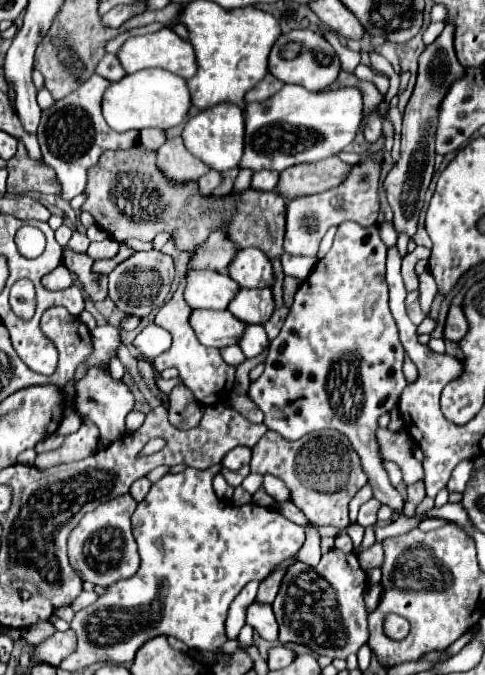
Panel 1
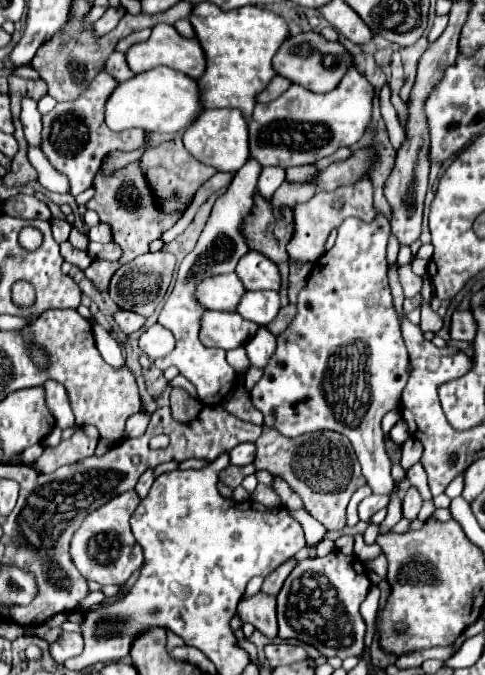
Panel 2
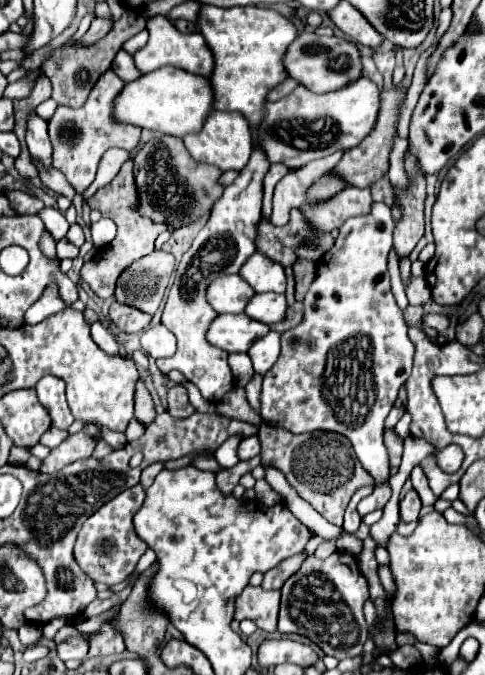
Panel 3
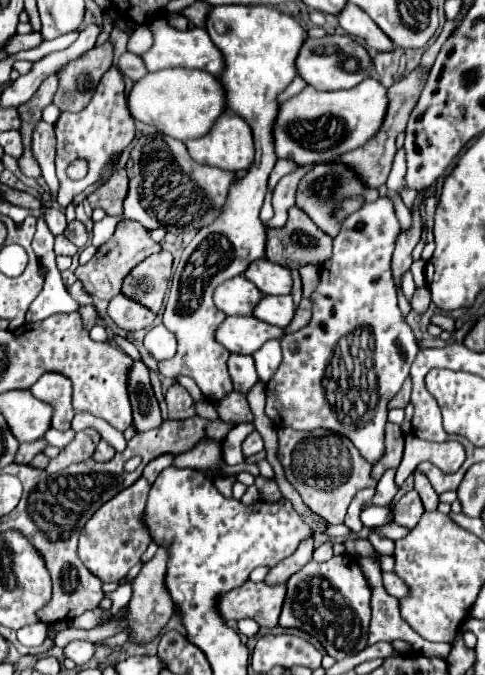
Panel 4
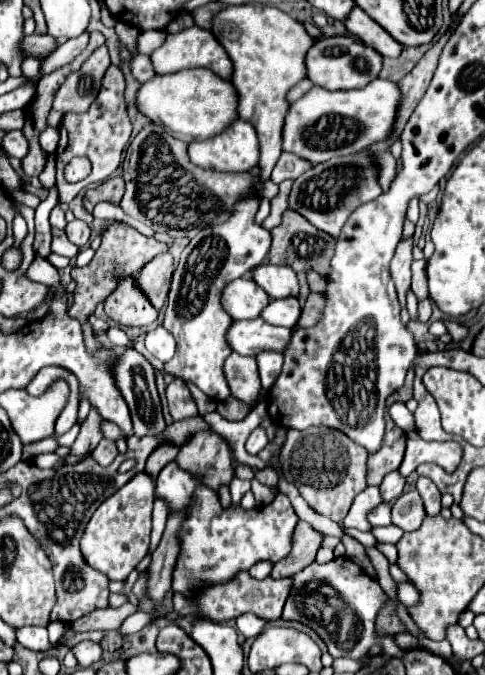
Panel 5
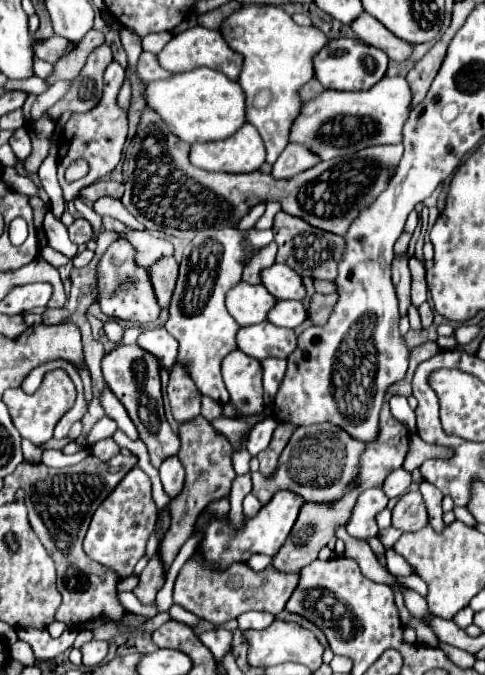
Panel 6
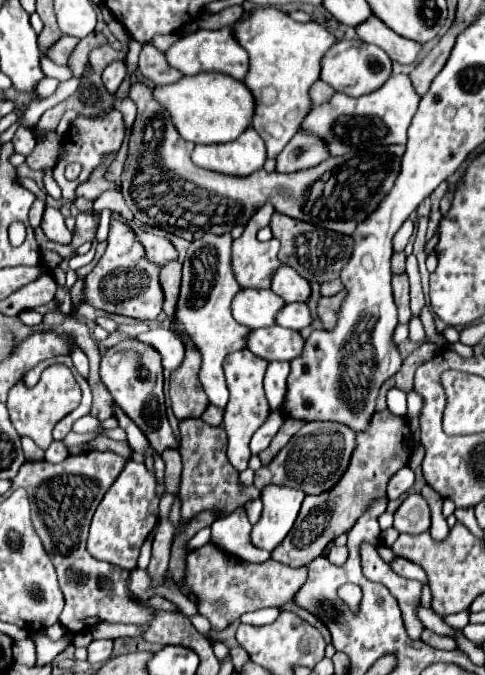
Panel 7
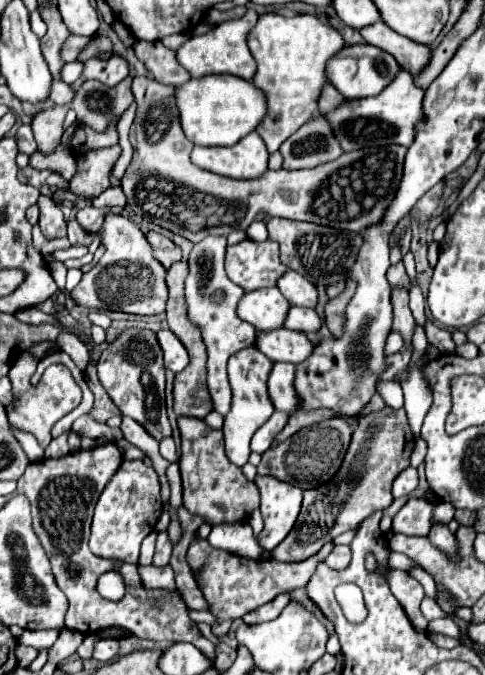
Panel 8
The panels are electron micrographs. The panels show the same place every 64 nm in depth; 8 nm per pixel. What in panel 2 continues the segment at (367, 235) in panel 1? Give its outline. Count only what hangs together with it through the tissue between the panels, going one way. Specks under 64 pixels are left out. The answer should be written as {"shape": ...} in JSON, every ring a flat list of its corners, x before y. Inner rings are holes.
{"shape":[[378,214,370,224,356,218,348,218,340,224,336,244,314,264,304,290,298,294,296,316,276,338,276,352,272,354,268,368,264,368,264,376,252,388,250,398,264,414,264,426,276,428,288,438,314,430,334,430,344,434,354,446,362,474,372,492,390,498,394,492,394,480,390,476,392,462,384,450,380,420,386,412,396,410,400,404,400,394,408,382,406,368,410,358,388,288,388,234,390,222,382,214]]}

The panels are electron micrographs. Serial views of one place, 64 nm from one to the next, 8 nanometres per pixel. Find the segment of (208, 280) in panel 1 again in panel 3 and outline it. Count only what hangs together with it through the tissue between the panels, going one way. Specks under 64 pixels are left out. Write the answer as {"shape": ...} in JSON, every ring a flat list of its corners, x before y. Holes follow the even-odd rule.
{"shape":[[232,274,212,280,212,284,208,284,206,300,218,314,238,314,244,312,244,306,252,294,254,290,238,274]]}

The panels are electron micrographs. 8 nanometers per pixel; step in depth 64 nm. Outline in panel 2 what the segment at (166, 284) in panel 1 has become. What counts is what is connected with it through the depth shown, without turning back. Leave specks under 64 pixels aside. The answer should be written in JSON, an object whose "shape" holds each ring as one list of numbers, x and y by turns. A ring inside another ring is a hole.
{"shape":[[160,250,160,252,140,254,132,262,122,264,114,272,108,294,122,310,132,310,140,316,150,316,166,297,174,274,174,264,176,264,176,256,170,252]]}

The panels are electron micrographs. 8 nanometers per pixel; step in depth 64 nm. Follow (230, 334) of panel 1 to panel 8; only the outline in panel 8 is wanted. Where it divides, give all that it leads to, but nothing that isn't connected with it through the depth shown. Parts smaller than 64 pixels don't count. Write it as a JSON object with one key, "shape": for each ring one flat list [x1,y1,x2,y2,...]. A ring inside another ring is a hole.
{"shape":[[276,328,272,332,258,332,254,340,256,350,266,354,272,362,304,362,312,354,312,342,304,332]]}

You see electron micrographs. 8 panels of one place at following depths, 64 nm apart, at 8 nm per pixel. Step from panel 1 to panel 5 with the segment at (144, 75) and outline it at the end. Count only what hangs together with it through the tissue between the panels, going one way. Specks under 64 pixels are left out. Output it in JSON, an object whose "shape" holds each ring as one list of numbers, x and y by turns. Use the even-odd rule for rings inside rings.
{"shape":[[190,68,172,74,156,74,152,80,144,82,136,92,138,110,160,126,176,140,186,144,194,140,206,140,222,132,236,114,236,92,228,80,222,80,208,68]]}

